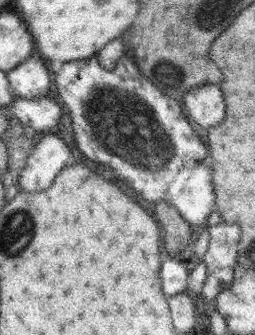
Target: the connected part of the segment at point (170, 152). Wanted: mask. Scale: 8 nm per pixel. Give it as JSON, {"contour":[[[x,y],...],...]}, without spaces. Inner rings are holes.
{"contour":[[[97,57],[63,62],[56,73],[56,85],[57,95],[69,109],[74,145],[77,145],[80,153],[91,161],[97,161],[97,165],[111,169],[123,183],[127,183],[127,187],[131,187],[133,193],[141,195],[145,201],[151,201],[151,204],[153,201],[162,201],[172,205],[190,226],[206,227],[207,218],[216,205],[211,183],[213,159],[199,134],[181,113],[178,100],[167,97],[158,87],[151,85],[129,57],[121,57],[111,70],[104,68]]]}

